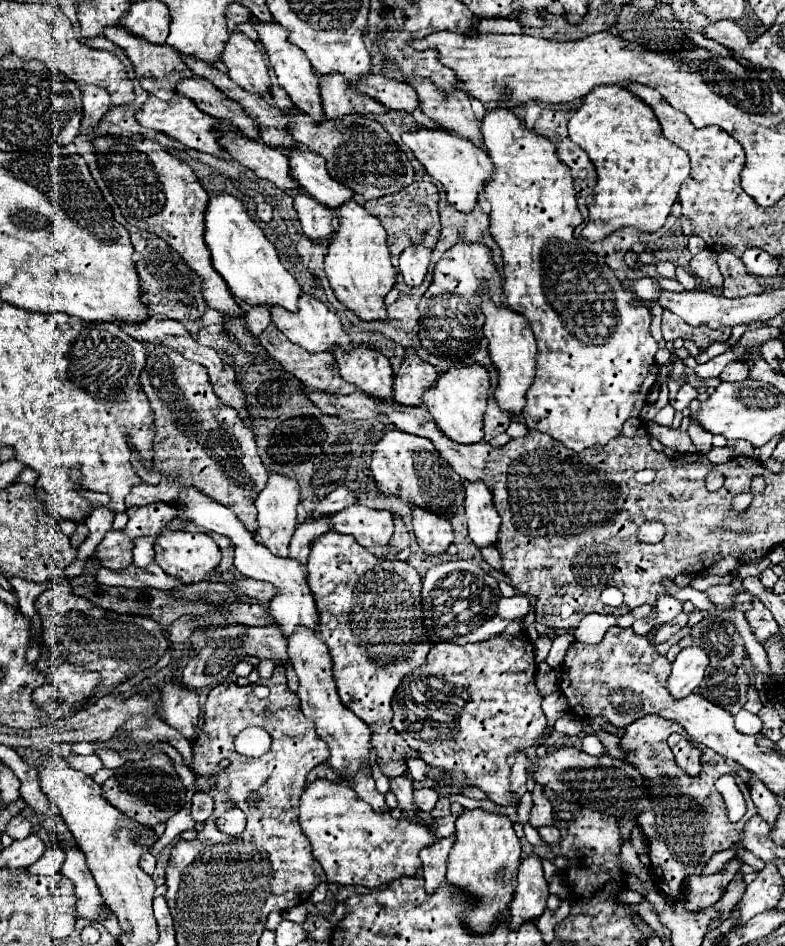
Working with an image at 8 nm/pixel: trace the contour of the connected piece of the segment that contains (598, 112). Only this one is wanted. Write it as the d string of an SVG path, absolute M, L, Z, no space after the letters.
M600 84L584 98L582 108L576 110L568 132L572 142L586 150L598 172L594 192L586 198L590 218L582 236L598 242L626 226L642 232L662 228L680 184L690 174L690 160L682 148L664 138L652 108L622 86Z

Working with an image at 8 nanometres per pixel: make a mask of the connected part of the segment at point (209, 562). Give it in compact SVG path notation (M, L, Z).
M162 530L162 534L156 538L154 544L156 550L156 564L168 574L184 584L196 584L202 580L208 580L208 574L212 574L218 566L220 550L216 542L208 534L190 534L190 532L170 532Z

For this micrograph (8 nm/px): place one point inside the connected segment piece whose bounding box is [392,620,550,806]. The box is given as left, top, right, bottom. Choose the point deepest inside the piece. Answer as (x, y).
(468, 707)

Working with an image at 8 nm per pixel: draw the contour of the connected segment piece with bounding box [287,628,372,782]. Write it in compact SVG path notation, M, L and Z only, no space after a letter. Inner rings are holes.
M298 628L290 638L287 638L287 647L292 666L300 678L300 688L298 688L300 706L310 708L310 712L304 712L304 716L316 724L318 736L324 742L328 742L330 746L328 764L334 770L340 770L344 780L350 782L354 772L362 766L362 762L368 762L368 742L372 738L372 732L352 710L346 710L346 706L342 704L336 692L334 676L332 676L330 652L326 644L318 638L318 634L308 628ZM304 640L310 640L310 642L304 642Z

